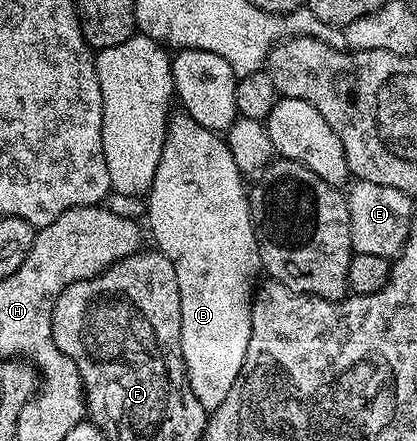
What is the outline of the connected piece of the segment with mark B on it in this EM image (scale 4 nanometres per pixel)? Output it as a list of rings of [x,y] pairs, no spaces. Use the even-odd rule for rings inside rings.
[[[178,112],[166,123],[166,139],[164,140],[164,152],[160,152],[160,164],[156,164],[156,176],[150,185],[150,193],[146,198],[145,221],[150,222],[148,234],[154,237],[153,245],[161,250],[168,260],[174,263],[176,268],[176,284],[180,284],[180,348],[182,359],[186,365],[186,379],[192,388],[192,396],[200,400],[200,404],[208,412],[213,412],[224,404],[228,392],[232,392],[232,384],[236,384],[236,376],[240,376],[240,368],[244,368],[244,356],[248,356],[248,340],[252,336],[252,304],[254,303],[254,291],[259,285],[262,261],[258,255],[258,241],[254,235],[254,217],[250,215],[250,199],[248,186],[244,181],[242,169],[232,160],[230,143],[221,133],[204,128],[196,124],[185,112]]]

